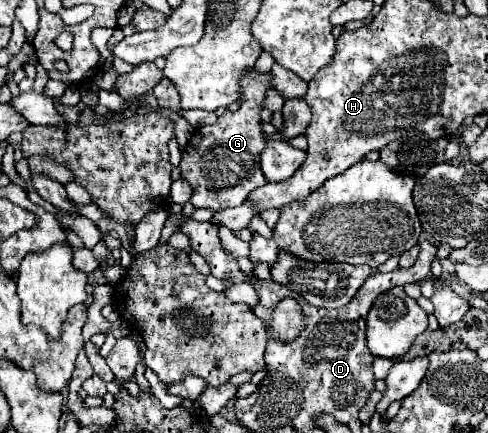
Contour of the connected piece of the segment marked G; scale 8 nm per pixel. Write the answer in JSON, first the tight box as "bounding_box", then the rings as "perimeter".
{"bounding_box":[181,70,271,212],"perimeter":[[[249,70],[243,76],[243,94],[239,98],[241,108],[237,112],[225,112],[219,116],[217,124],[201,126],[193,130],[193,136],[181,158],[181,178],[187,180],[193,188],[191,204],[195,208],[211,208],[215,212],[225,208],[241,206],[247,194],[259,186],[265,186],[265,178],[259,166],[259,154],[267,144],[261,132],[261,102],[265,92],[271,88],[269,74],[259,74]]]}

